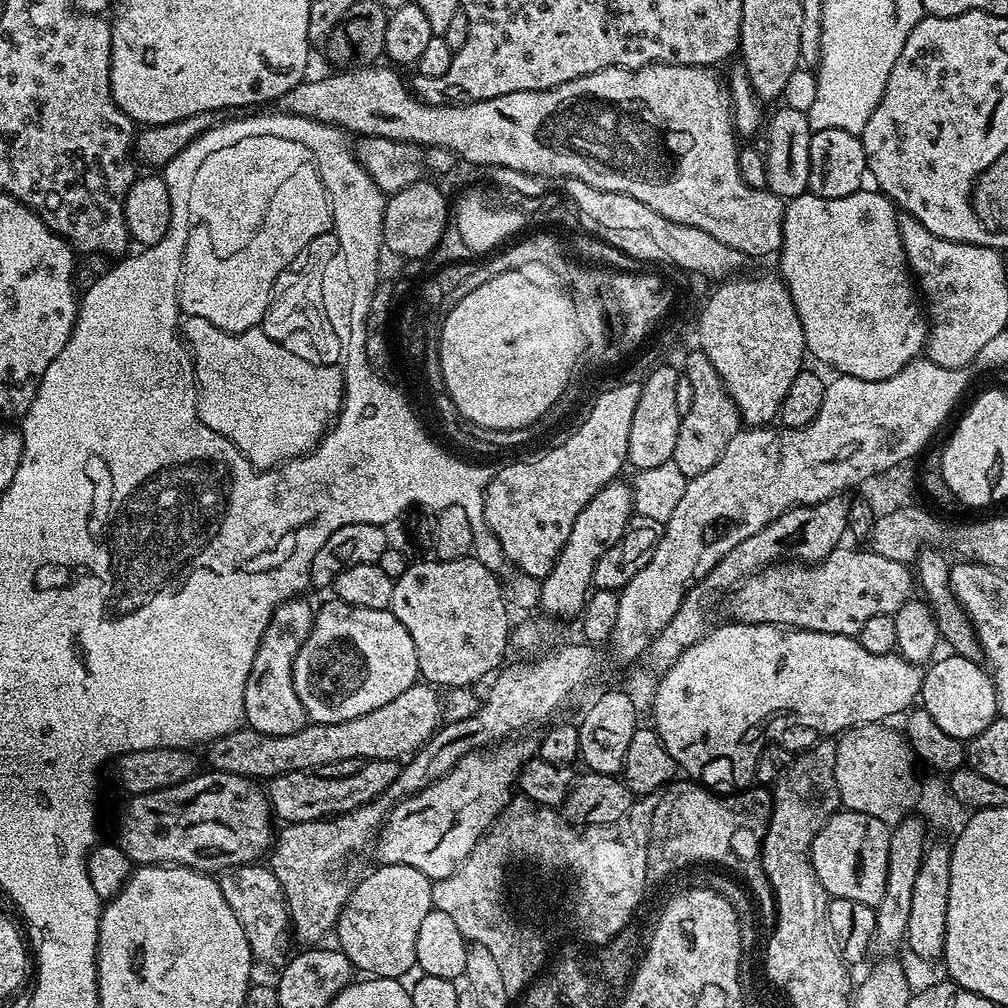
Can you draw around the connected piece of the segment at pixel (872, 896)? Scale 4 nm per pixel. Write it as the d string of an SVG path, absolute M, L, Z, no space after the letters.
M837 810L818 830L812 843L812 865L818 874L818 882L832 898L854 898L854 902L877 905L886 894L886 870L890 858L890 828L878 818L861 812Z

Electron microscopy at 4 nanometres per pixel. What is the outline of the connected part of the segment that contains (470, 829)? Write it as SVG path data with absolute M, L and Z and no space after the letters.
M508 738L495 746L485 746L466 754L441 780L436 780L420 792L415 792L414 795L399 801L389 812L388 819L384 821L374 840L377 861L381 865L412 866L428 876L433 882L446 878L451 872L454 872L470 854L470 850L474 850L480 837L487 832L488 827L494 823L503 808L512 800L514 789L518 784L520 767L527 760L531 760L537 751L538 744L535 739L516 739L520 738Z

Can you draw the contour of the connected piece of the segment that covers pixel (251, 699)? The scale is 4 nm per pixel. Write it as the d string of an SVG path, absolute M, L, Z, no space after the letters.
M304 598L286 600L273 610L272 620L266 626L264 637L260 640L260 645L256 651L256 657L246 682L244 719L247 727L258 730L262 734L285 736L286 734L298 734L298 730L302 730L304 725L309 723L306 710L302 706L302 702L298 702L298 694L292 685L292 657L298 654L301 642L310 634L313 615L313 605L308 605Z

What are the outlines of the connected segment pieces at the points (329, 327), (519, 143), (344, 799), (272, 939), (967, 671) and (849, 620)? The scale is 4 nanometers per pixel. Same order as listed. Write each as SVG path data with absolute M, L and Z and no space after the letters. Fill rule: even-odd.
M324 238L319 241L319 243L309 244L306 252L307 254L301 254L297 256L298 263L294 270L291 272L283 272L280 275L280 279L277 280L275 288L272 289L272 300L268 303L268 309L264 315L262 321L262 327L264 333L270 338L279 340L281 342L291 341L293 338L300 336L300 331L304 328L310 328L316 336L311 340L313 345L324 344L324 350L326 354L322 358L330 358L330 365L339 365L342 360L342 336L336 333L336 328L332 325L332 320L328 317L328 308L324 305L324 278L326 282L326 277L329 275L330 267L324 260L328 260L333 255L334 257L339 253L340 246L339 242L335 238ZM308 255L316 256L320 255L324 260L315 260L314 257Z
M647 64L645 68L607 68L606 70L598 70L594 74L586 74L585 76L579 76L574 78L570 82L562 82L558 86L553 88L547 88L546 90L522 90L521 92L515 92L514 94L502 94L498 98L490 98L489 100L474 100L471 102L448 102L452 104L443 104L443 102L437 102L434 104L427 104L424 100L420 99L419 96L413 94L410 91L409 85L406 80L396 74L397 69L392 66L388 68L380 68L381 66L369 66L366 68L354 68L351 67L347 70L336 70L333 71L333 76L324 76L321 80L311 80L311 78L305 79L298 86L294 86L294 90L290 90L278 101L279 107L283 111L287 112L290 116L304 116L308 120L318 120L322 124L329 126L335 126L337 129L343 130L345 133L356 132L357 137L362 136L381 136L382 138L390 138L391 140L401 140L407 144L419 144L424 148L445 148L450 150L453 156L459 158L461 161L464 160L468 164L484 164L488 168L509 168L510 170L518 170L519 172L525 172L531 176L543 176L545 178L553 178L552 176L560 176L559 178L567 178L570 180L581 180L586 182L590 186L594 186L598 190L606 190L607 192L621 192L626 194L630 198L638 198L638 202L646 202L646 206L650 206L650 210L654 210L658 214L662 214L662 218L670 218L670 222L678 222L679 224L685 224L686 226L694 226L698 230L706 230L706 234L710 234L710 238L718 238L718 242L726 242L726 246L730 246L734 250L738 250L742 253L745 258L752 258L752 256L768 256L771 254L779 253L780 244L784 241L784 206L785 201L781 200L779 196L775 196L772 192L769 192L762 188L751 188L746 182L742 182L742 174L738 170L738 139L737 133L734 131L734 125L732 123L732 98L726 87L725 81L720 80L715 76L713 69L708 66L701 66L699 64Z
M365 760L354 774L346 778L322 778L314 770L307 772L284 772L273 777L266 786L268 801L273 813L289 824L327 820L360 808L371 800L377 800L394 782L398 764L395 760Z
M263 863L243 864L230 868L219 877L218 883L230 910L234 910L234 918L242 922L242 930L246 934L246 942L250 946L253 957L264 964L283 965L289 959L288 947L294 944L292 915L288 912L288 903L284 897L278 878L274 878L271 867Z
M947 655L941 660L933 659L927 665L928 672L926 668L920 682L918 700L928 711L930 718L938 722L939 728L950 734L950 738L971 742L998 718L996 684L977 661L968 660L960 655Z
M841 546L817 564L777 562L753 572L731 593L733 621L741 624L783 624L786 628L805 628L811 632L839 632L859 637L862 625L878 614L891 616L913 595L914 572L909 565L882 558L877 552L855 552Z

